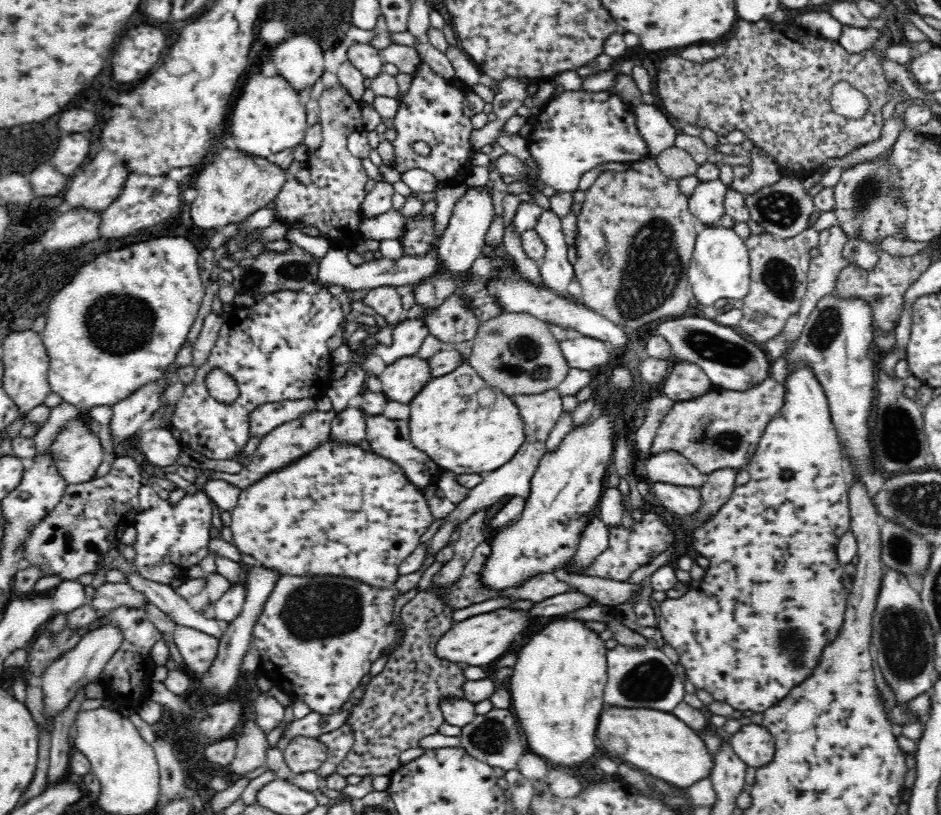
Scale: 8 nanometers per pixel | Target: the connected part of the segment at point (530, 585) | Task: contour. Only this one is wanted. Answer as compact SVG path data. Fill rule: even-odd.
M550 574L535 577L521 588L512 589L511 592L506 592L505 595L510 596L510 598L520 598L520 600L540 602L551 598L551 596L565 594L573 590L572 586L560 582L555 574Z

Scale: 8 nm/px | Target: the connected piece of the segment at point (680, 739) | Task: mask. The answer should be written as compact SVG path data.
M605 702L598 718L595 738L600 750L622 758L624 763L630 762L638 769L647 769L652 776L679 787L681 791L711 776L714 758L708 755L703 737L672 713L650 708L621 708Z

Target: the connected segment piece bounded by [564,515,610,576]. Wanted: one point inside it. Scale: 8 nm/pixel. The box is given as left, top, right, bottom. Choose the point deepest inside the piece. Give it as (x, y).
(595, 541)

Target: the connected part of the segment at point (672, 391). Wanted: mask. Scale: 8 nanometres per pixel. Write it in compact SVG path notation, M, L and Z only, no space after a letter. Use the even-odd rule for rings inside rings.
M673 360L669 371L662 381L661 394L675 403L702 398L715 387L704 369L694 361Z

